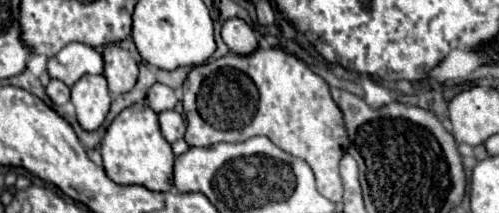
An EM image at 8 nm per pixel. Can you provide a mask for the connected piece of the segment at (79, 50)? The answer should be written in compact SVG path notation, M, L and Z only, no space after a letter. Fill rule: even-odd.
M69 44L47 60L49 78L57 78L67 86L73 86L83 74L101 74L103 56L87 44Z

